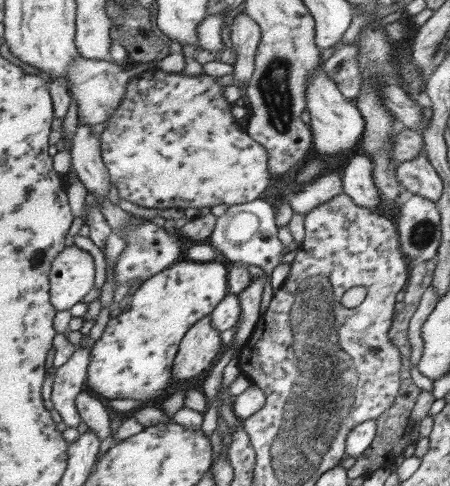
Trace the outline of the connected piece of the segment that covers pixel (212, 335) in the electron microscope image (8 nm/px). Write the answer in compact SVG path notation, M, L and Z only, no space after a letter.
M212 314L198 320L198 323L188 330L176 353L174 366L172 366L174 389L176 387L184 387L180 386L180 384L176 384L176 382L187 382L187 384L192 387L190 380L212 367L214 359L218 356L220 350L222 350L222 343L220 333L212 327Z

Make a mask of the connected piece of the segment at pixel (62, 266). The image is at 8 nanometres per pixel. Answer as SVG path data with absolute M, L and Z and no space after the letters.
M76 246L56 256L49 272L50 302L56 311L71 309L92 290L94 264L92 255Z

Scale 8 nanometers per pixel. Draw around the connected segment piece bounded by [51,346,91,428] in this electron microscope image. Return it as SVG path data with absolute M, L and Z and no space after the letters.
M76 347L66 364L61 365L54 374L51 401L62 422L70 428L78 428L78 424L82 422L75 398L87 380L86 372L91 358L89 353L84 347Z

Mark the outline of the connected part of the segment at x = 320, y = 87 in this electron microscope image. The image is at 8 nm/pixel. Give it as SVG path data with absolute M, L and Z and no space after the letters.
M320 60L319 65L307 80L307 91L306 109L310 112L309 127L313 134L313 147L322 156L342 156L350 152L360 140L365 122L357 106L342 96L334 79L323 70L323 60Z

